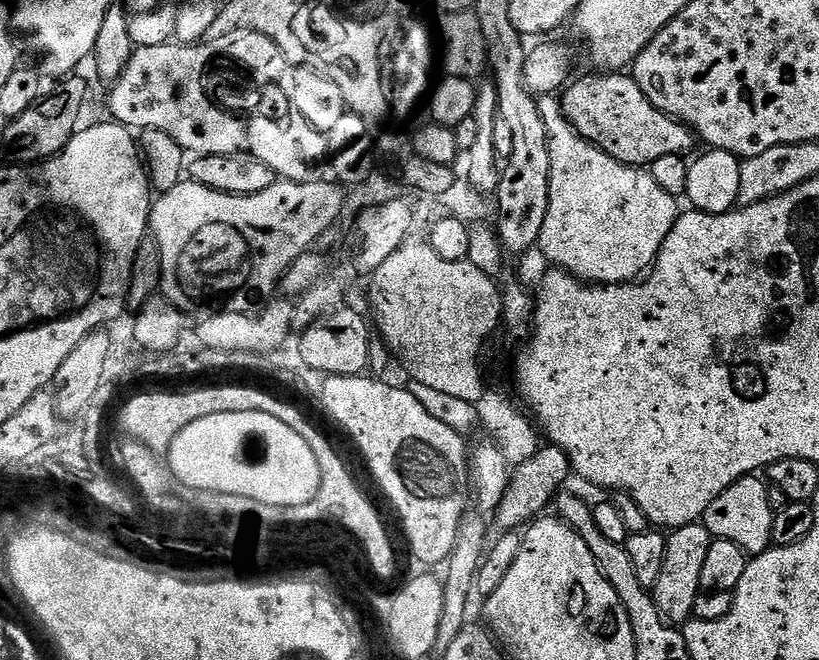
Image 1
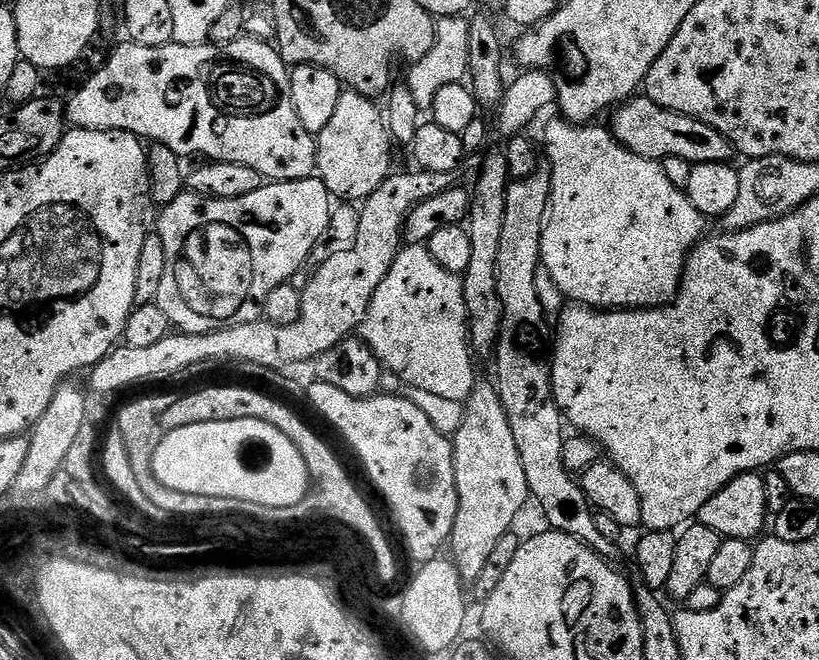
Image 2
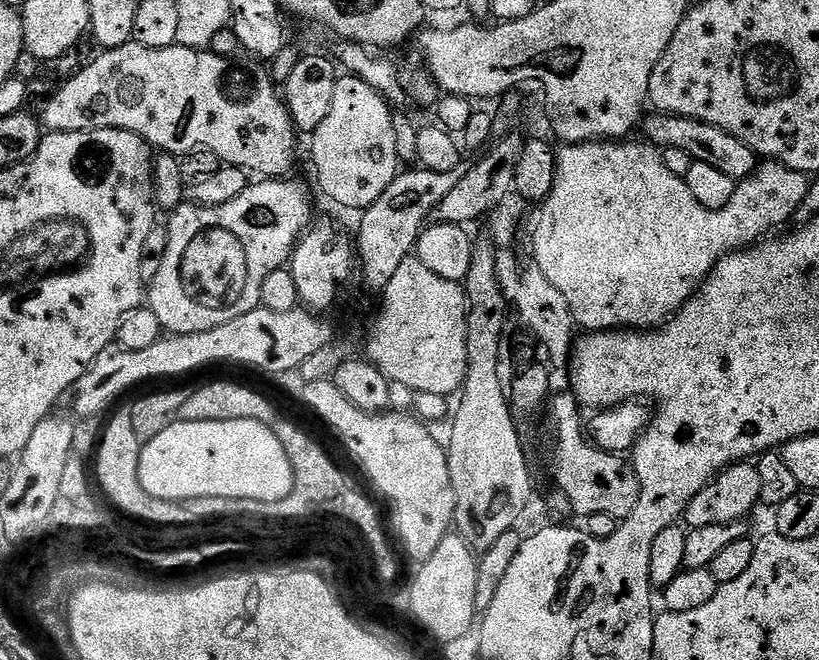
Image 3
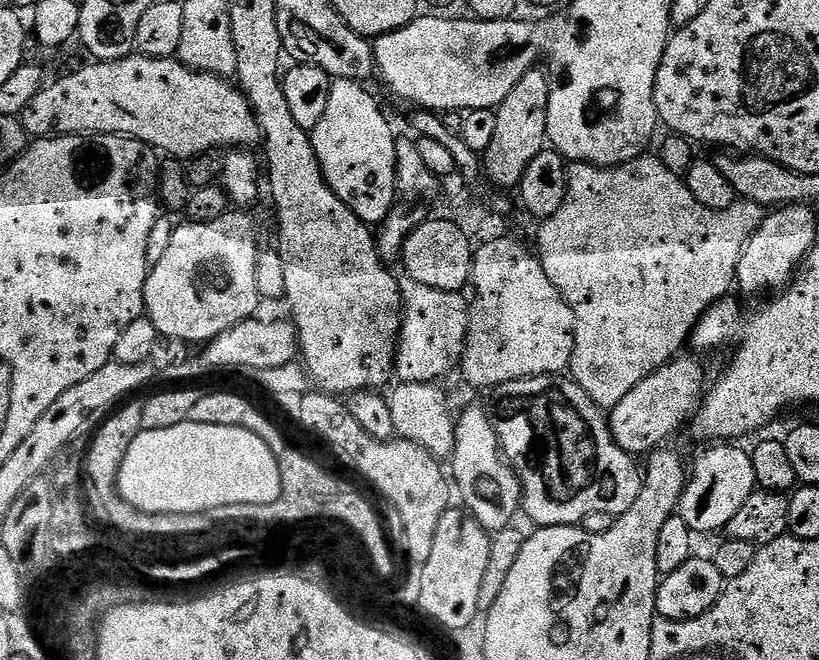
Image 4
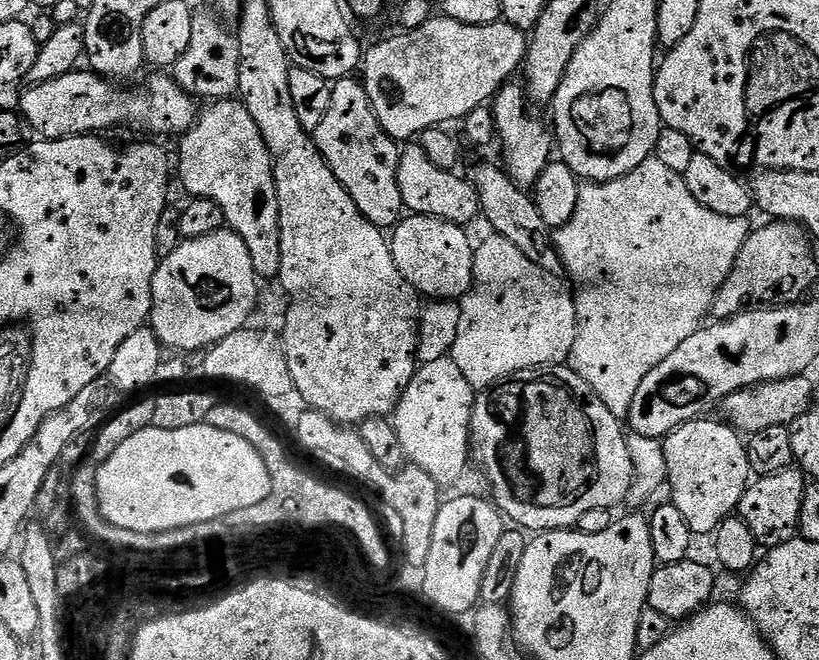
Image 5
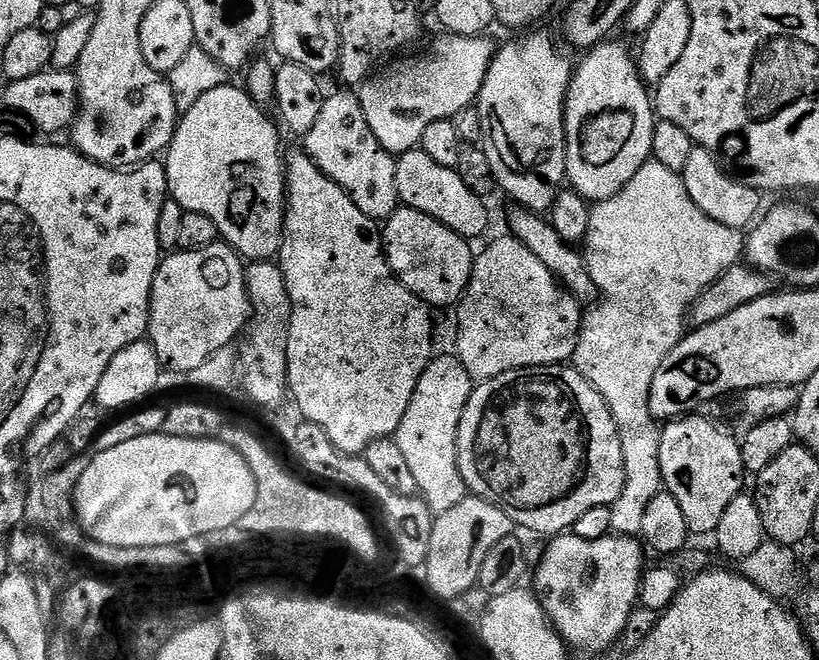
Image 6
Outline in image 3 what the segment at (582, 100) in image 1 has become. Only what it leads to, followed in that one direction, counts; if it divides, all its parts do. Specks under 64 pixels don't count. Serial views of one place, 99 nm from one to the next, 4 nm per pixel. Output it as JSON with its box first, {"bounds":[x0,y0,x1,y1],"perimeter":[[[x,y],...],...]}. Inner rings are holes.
{"bounds":[643,114,758,182],"perimeter":[[[652,114],[643,121],[643,131],[648,131],[647,143],[663,150],[673,148],[674,150],[686,150],[693,160],[710,162],[710,166],[717,168],[720,173],[726,174],[726,178],[737,182],[747,179],[758,167],[758,157],[734,134],[726,134],[718,126],[710,126],[701,120],[691,120],[685,116],[670,116],[667,114]]]}

